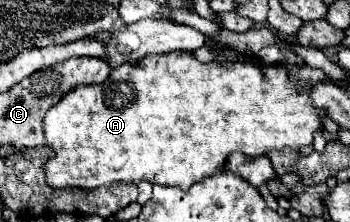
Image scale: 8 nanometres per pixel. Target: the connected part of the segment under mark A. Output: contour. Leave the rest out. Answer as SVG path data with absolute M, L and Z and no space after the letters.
M171 52L171 54L157 54L157 56L145 56L143 60L137 62L137 66L123 64L111 72L111 76L103 84L89 84L89 86L79 86L71 92L67 92L55 106L51 106L43 118L43 134L45 134L45 144L53 150L53 156L43 164L45 170L45 182L51 188L83 188L83 190L93 190L97 186L109 186L113 182L125 182L125 184L137 184L141 180L147 180L151 184L169 184L169 186L179 186L179 188L189 188L191 184L203 180L205 176L211 176L215 172L223 170L223 164L229 154L241 152L247 156L261 156L267 150L281 150L281 148L301 148L305 144L313 142L315 132L323 128L321 116L323 112L317 112L315 106L311 104L309 98L311 86L305 86L301 94L297 94L295 86L289 82L289 76L283 68L277 66L261 66L261 64L221 64L221 62L211 62L211 64L201 64L187 52Z

